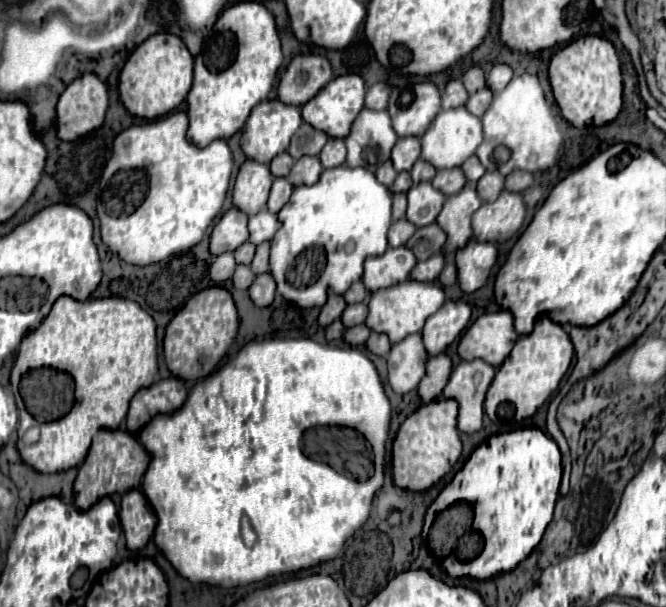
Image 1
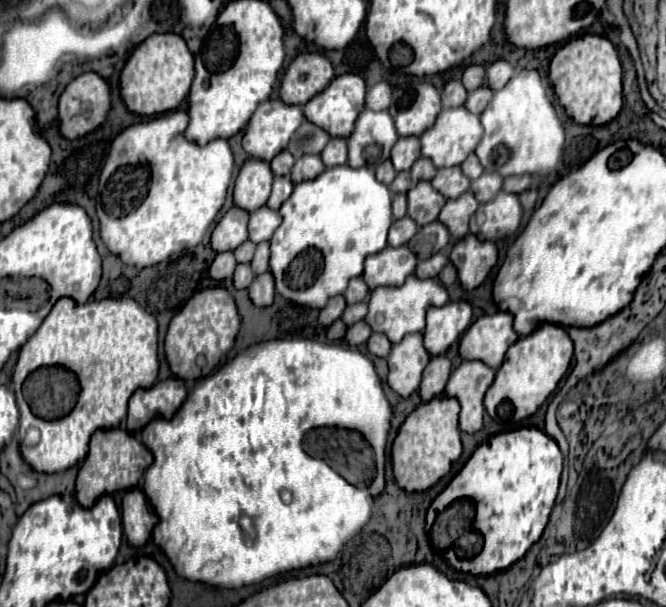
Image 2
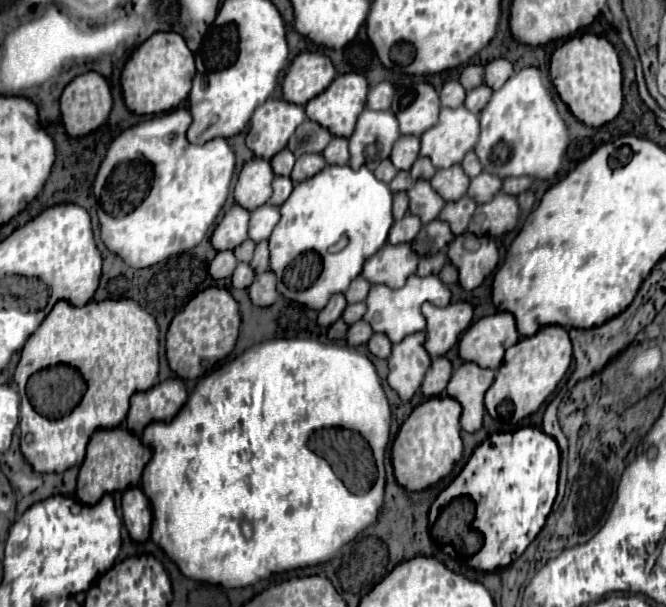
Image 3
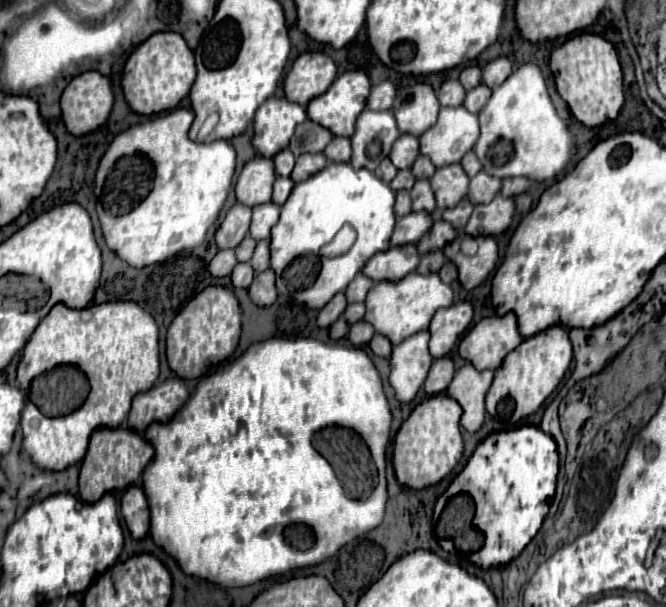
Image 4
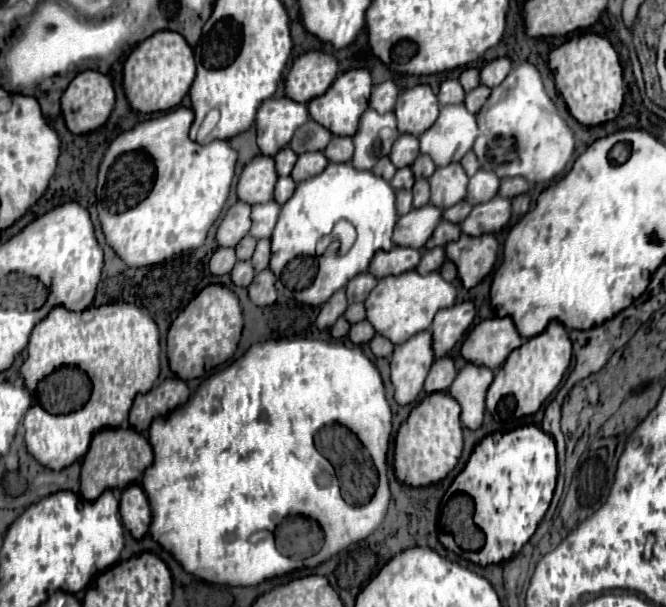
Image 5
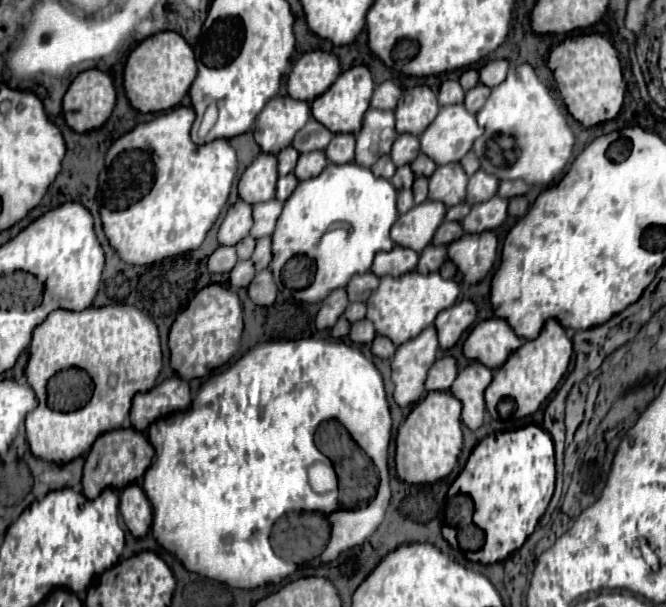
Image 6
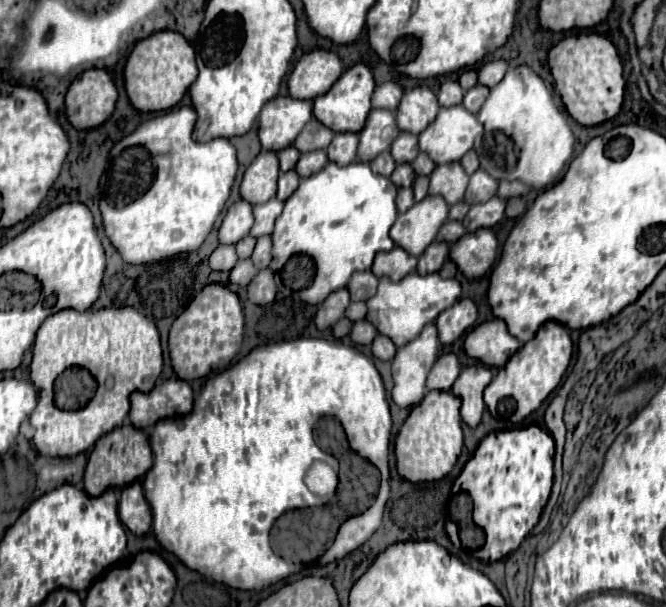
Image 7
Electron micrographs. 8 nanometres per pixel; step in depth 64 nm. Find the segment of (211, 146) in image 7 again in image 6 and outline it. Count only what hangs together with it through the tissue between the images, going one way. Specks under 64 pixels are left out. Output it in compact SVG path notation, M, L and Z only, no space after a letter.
M178 106L178 108L172 108L166 113L156 115L150 122L144 122L144 124L138 124L134 130L130 130L128 134L120 136L106 152L106 166L104 166L104 172L100 172L100 180L98 180L98 190L100 190L100 218L102 218L102 224L104 224L104 232L106 232L106 238L110 242L110 246L118 252L118 256L126 262L126 264L134 264L134 266L144 266L144 264L154 264L162 262L169 257L175 257L180 254L196 250L202 246L208 230L214 226L214 222L218 220L226 200L228 200L228 194L230 194L230 186L232 186L232 180L234 180L234 174L236 174L236 152L234 148L228 144L228 140L220 138L220 140L214 140L210 144L194 144L190 140L190 128L194 123L194 110L192 108L186 108L186 106Z

